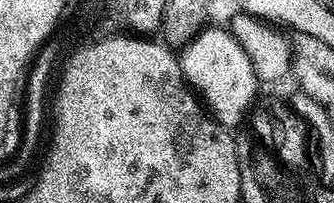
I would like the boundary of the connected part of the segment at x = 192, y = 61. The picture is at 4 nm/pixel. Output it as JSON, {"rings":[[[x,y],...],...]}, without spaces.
{"rings":[[[216,26],[216,42],[212,42],[212,50],[204,44],[208,42],[202,42],[202,46],[198,46],[196,50],[192,48],[190,58],[186,58],[183,51],[179,53],[180,69],[184,72],[185,81],[196,81],[196,84],[199,84],[198,90],[204,89],[205,93],[211,96],[218,124],[223,128],[236,130],[244,119],[249,119],[248,111],[256,100],[258,81],[252,59],[246,54],[246,50],[242,50],[231,31],[224,26]]]}

